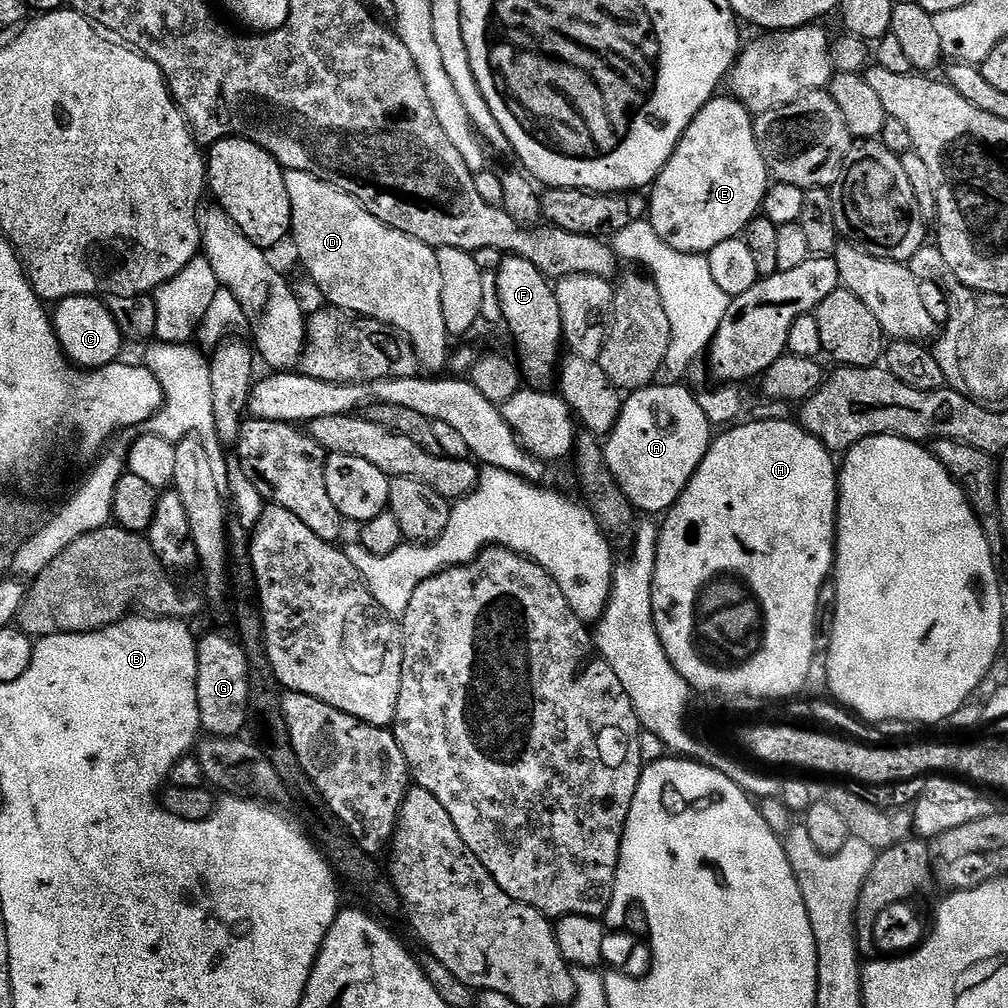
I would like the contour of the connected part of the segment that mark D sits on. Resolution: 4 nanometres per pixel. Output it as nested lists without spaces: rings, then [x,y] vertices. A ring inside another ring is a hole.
[[[285,171],[284,181],[286,182],[286,194],[288,195],[288,205],[292,208],[292,231],[290,233],[291,243],[296,243],[296,252],[300,255],[300,260],[304,263],[306,271],[312,275],[314,283],[320,287],[320,292],[325,296],[327,303],[334,308],[340,308],[344,312],[351,312],[357,318],[366,320],[377,320],[379,324],[384,324],[387,328],[395,330],[406,341],[409,348],[416,355],[417,365],[421,369],[424,368],[425,373],[436,374],[440,367],[450,358],[450,347],[448,348],[448,340],[450,333],[446,330],[446,324],[442,318],[442,300],[440,294],[440,271],[438,270],[438,260],[436,258],[436,249],[428,244],[418,242],[414,238],[410,238],[406,234],[402,234],[398,230],[394,230],[390,226],[386,226],[378,218],[374,218],[356,201],[353,196],[346,194],[342,190],[338,190],[334,186],[330,186],[325,180],[319,180],[317,176],[311,176],[305,172],[289,172]]]

